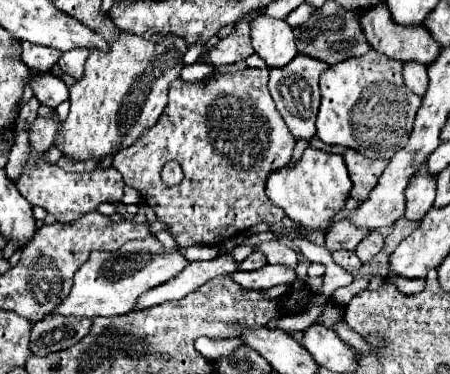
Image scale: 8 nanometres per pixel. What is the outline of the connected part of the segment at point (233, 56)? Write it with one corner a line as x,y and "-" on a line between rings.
242,21
236,25
236,31
228,37
224,37
216,47
212,47
208,53
204,53
198,63
208,63
208,65
232,65
242,59
248,59
254,53
250,45
250,27
248,21

